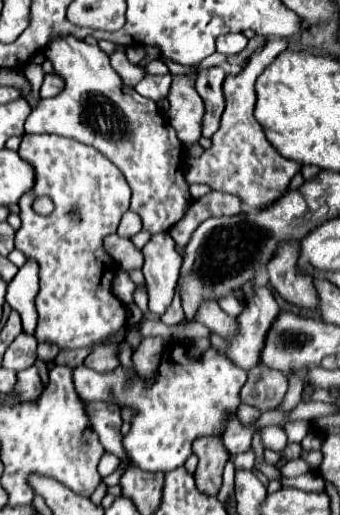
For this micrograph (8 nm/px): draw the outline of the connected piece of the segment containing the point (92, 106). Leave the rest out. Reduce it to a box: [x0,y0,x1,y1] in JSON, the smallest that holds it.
[26,38,190,234]

